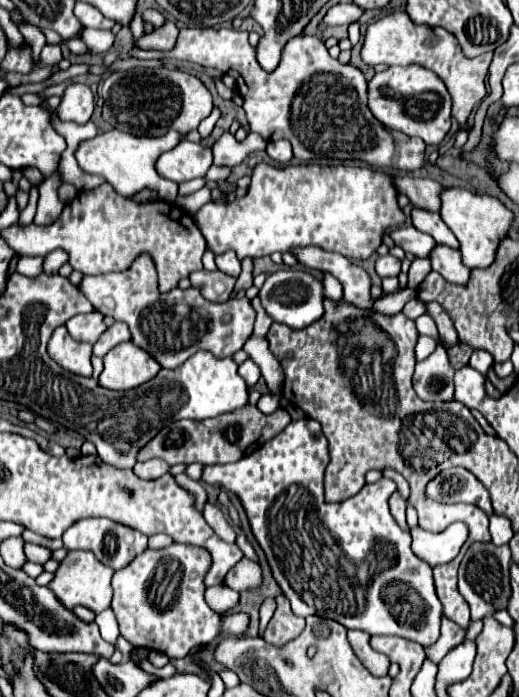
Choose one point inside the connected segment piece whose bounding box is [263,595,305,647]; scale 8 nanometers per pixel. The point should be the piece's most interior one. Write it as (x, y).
(284, 626)

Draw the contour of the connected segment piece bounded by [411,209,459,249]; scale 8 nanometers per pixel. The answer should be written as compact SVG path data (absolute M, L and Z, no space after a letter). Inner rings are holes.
M413 209L411 221L413 221L413 227L417 227L419 231L431 235L439 245L459 249L459 241L455 239L455 235L445 225L445 221L441 219L439 213L431 213L431 211L425 211L425 209Z

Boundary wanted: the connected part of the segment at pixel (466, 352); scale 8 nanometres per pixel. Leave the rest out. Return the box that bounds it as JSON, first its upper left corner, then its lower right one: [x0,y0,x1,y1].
[449,343,473,369]

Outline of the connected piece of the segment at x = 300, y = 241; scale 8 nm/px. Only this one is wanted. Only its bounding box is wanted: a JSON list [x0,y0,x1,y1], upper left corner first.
[193,165,405,259]

